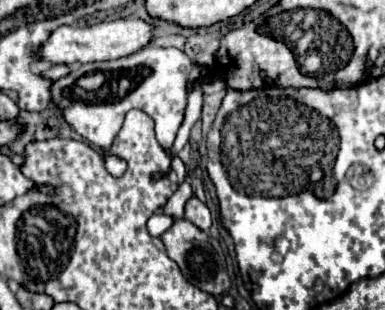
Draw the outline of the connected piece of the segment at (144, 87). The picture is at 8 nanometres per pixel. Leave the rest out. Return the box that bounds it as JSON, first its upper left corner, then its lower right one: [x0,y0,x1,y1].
[52,47,192,149]

